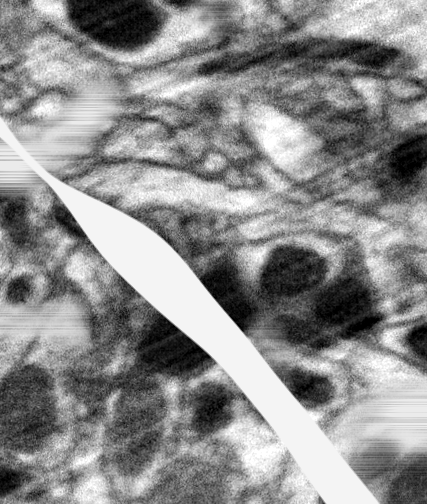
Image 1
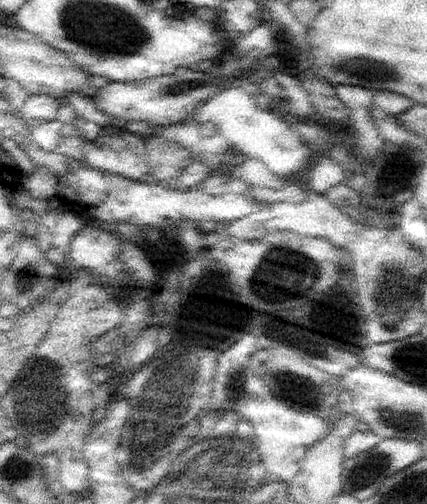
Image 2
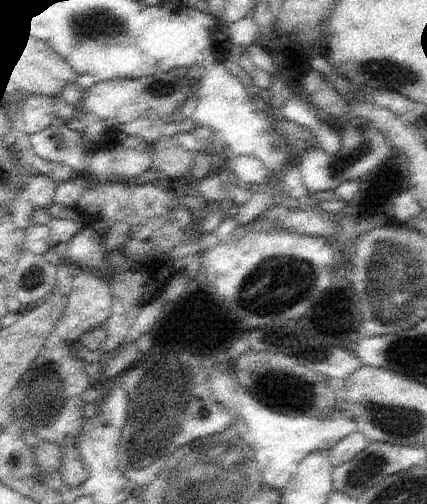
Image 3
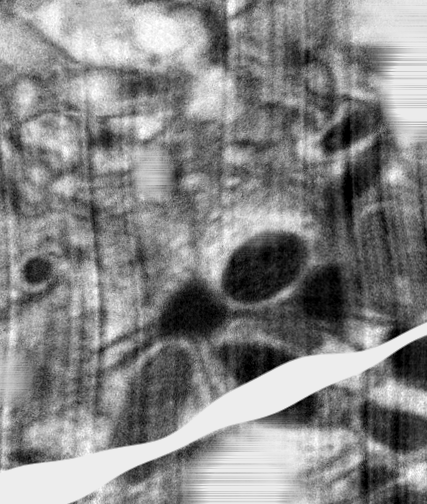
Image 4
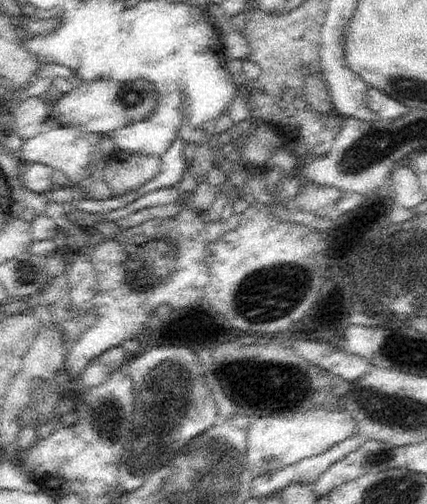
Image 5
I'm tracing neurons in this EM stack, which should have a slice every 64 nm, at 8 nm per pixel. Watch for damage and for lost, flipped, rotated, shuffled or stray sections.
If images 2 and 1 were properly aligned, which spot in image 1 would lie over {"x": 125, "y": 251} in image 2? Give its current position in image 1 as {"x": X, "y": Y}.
{"x": 106, "y": 270}

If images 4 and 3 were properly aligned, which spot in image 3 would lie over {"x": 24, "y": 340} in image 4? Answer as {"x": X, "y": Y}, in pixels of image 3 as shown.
{"x": 23, "y": 353}

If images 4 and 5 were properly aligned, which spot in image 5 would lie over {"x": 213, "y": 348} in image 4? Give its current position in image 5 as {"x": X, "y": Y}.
{"x": 219, "y": 365}

